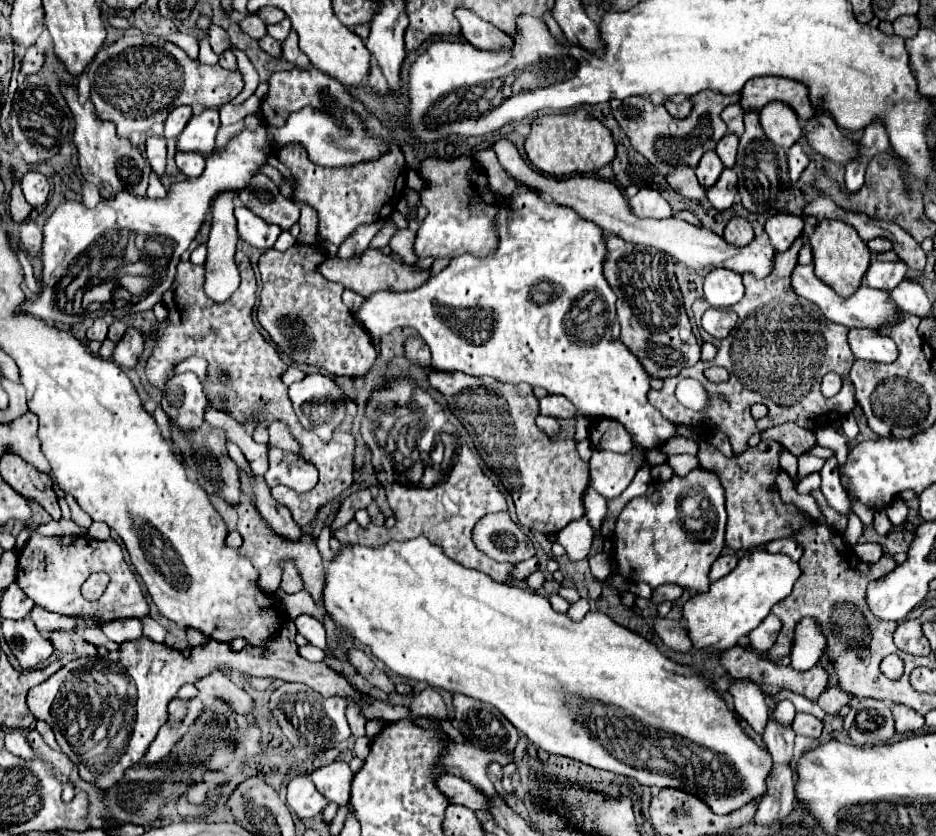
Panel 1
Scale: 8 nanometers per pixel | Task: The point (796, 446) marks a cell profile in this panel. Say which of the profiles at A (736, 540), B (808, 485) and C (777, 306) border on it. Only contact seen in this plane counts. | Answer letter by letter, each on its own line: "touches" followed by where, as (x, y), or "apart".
A: touches (777, 442)
B: apart
C: touches (797, 424)

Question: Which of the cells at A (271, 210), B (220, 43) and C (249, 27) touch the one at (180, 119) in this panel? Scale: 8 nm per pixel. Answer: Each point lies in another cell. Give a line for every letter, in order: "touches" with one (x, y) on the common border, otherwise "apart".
A: apart
B: apart
C: apart

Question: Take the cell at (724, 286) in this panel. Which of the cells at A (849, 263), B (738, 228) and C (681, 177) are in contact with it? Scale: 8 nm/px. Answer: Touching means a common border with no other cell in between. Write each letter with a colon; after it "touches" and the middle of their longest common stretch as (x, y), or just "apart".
A: apart
B: apart
C: apart

